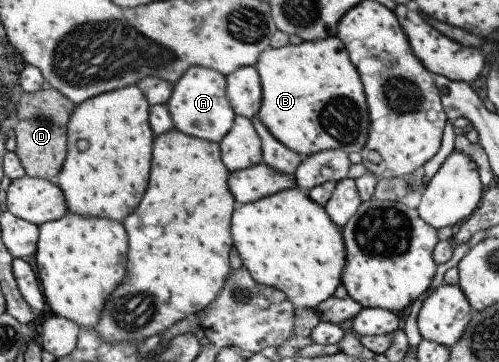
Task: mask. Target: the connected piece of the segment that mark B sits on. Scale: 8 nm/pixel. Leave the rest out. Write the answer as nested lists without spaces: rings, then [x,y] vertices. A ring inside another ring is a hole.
[[[336,36],[326,39],[316,39],[314,41],[303,41],[299,45],[286,45],[282,48],[270,48],[262,53],[261,57],[256,62],[257,70],[261,75],[263,85],[263,106],[258,113],[262,121],[268,126],[269,131],[280,141],[283,145],[286,145],[289,149],[292,149],[295,153],[302,154],[304,157],[322,151],[344,151],[344,153],[359,153],[366,143],[368,137],[369,116],[366,106],[364,95],[362,95],[362,85],[360,85],[360,79],[354,65],[350,63],[348,55],[342,45],[341,41]]]

